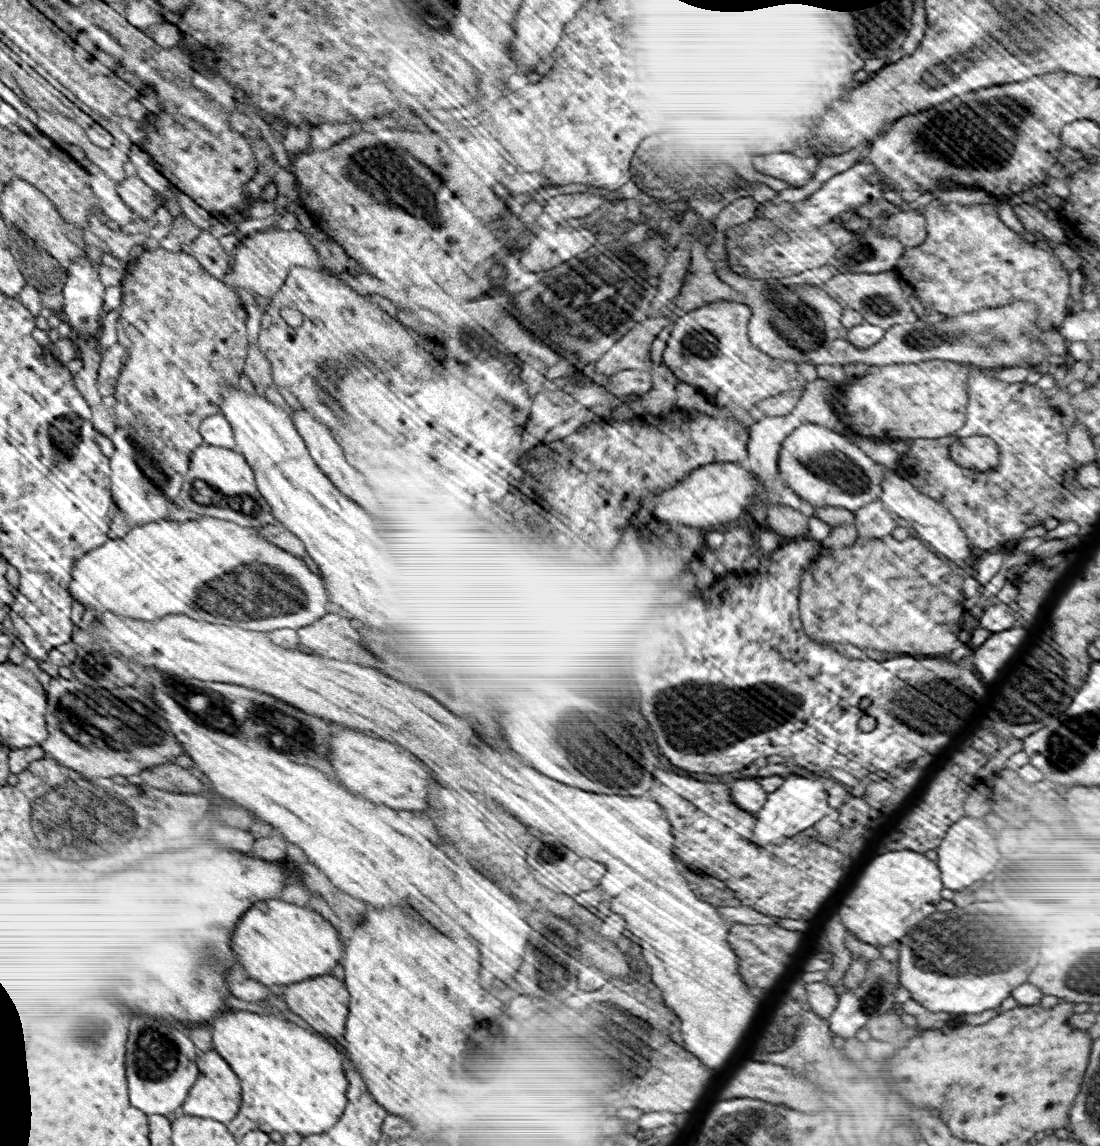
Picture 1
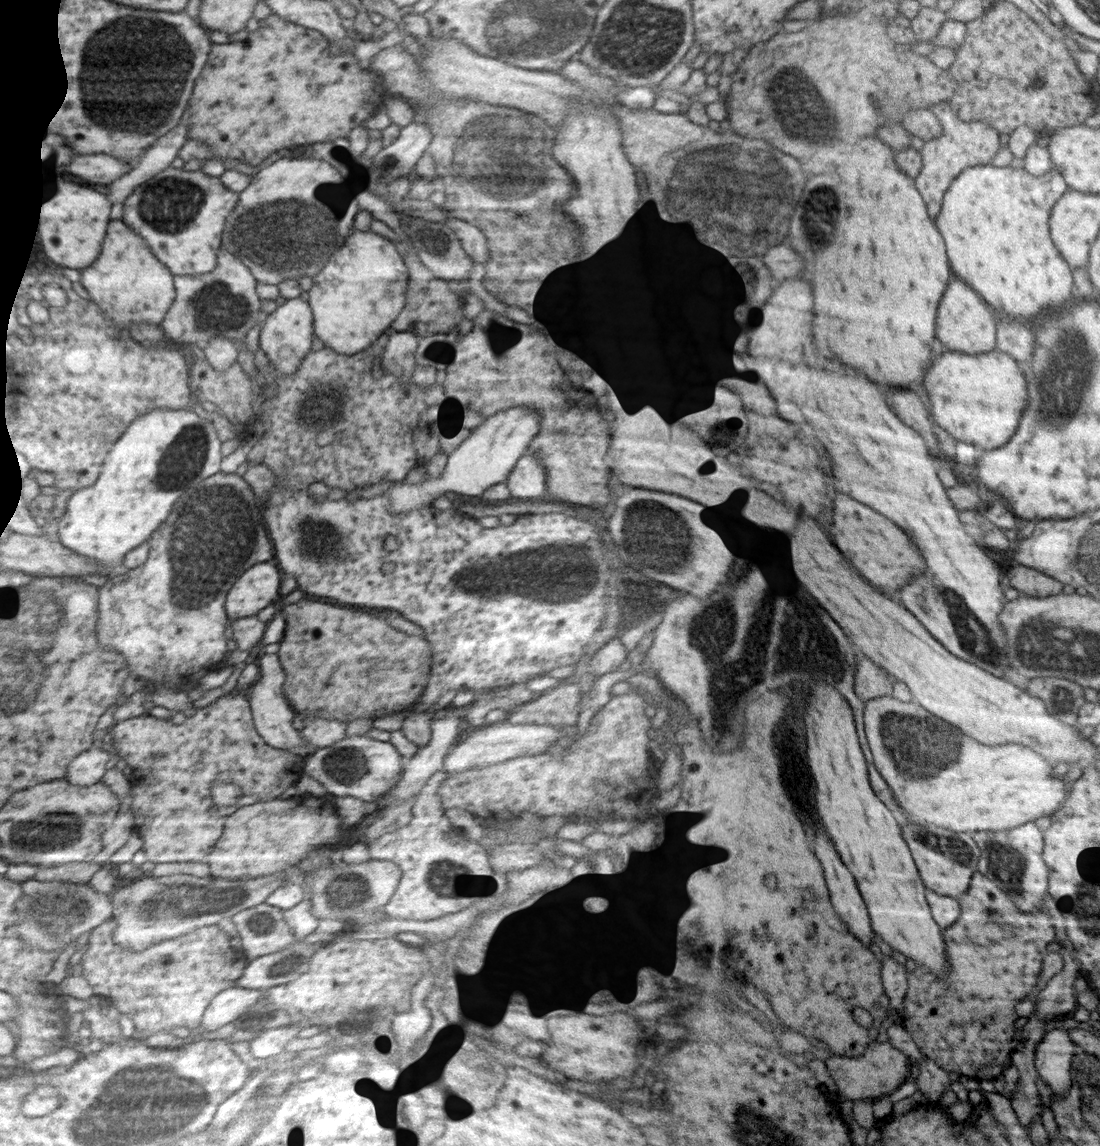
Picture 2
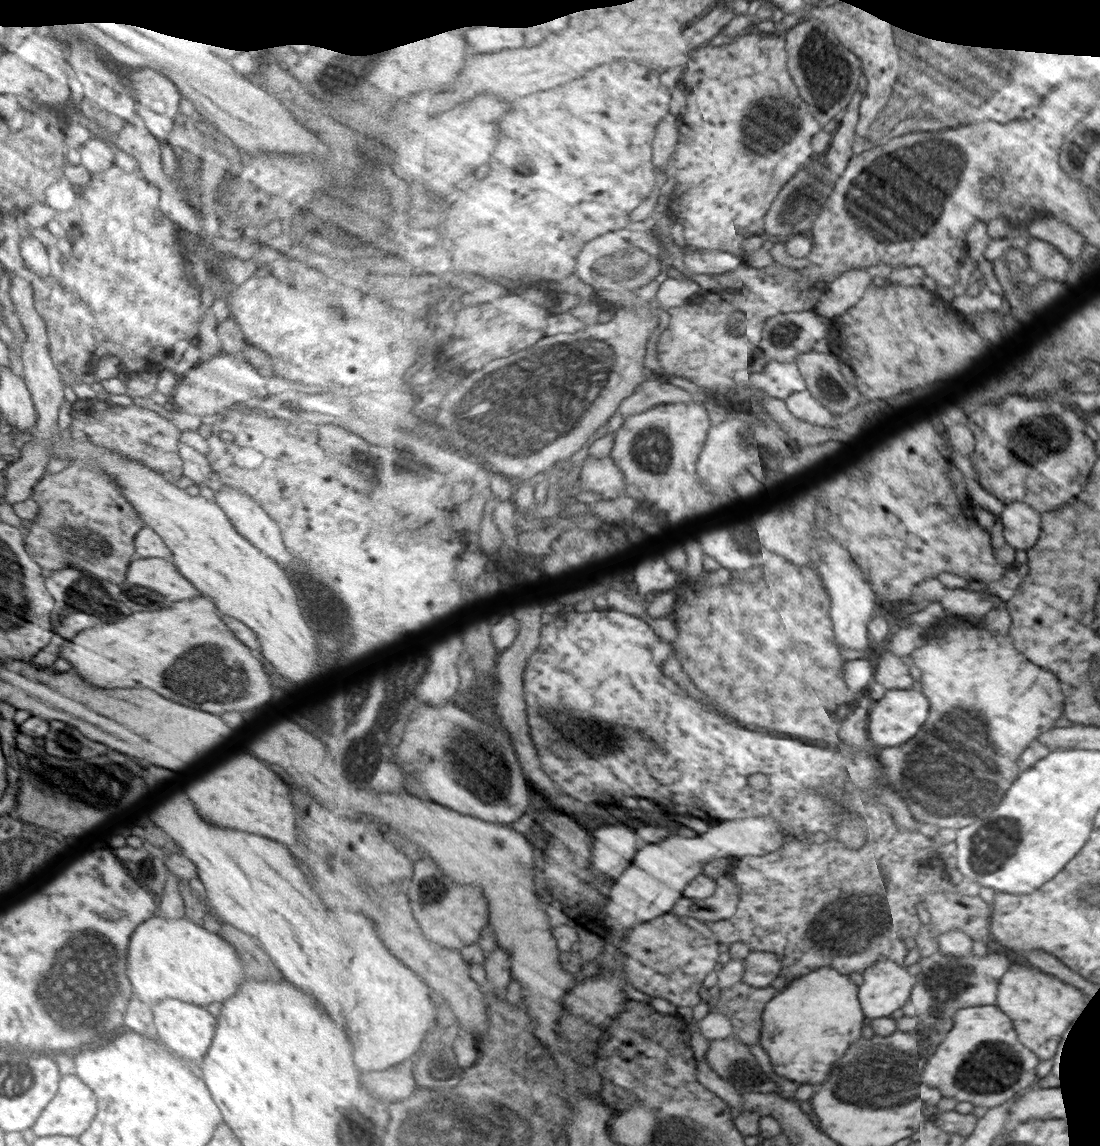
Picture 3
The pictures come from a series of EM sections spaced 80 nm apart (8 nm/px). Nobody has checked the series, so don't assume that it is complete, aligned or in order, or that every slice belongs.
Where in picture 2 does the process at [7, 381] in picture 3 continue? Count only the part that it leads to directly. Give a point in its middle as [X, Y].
[1053, 1060]

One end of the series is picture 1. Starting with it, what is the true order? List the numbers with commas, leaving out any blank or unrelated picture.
1, 2, 3

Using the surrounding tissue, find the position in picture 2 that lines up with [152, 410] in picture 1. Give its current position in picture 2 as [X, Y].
[1002, 934]

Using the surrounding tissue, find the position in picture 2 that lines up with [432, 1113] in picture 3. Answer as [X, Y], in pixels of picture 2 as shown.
[755, 226]

